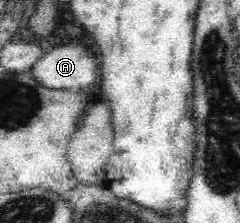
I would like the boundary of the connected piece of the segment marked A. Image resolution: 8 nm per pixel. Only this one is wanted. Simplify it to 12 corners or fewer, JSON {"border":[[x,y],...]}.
{"border":[[78,42],[44,54],[32,76],[45,88],[81,90],[99,71]]}

